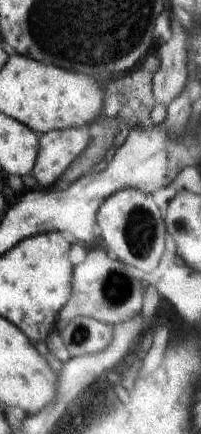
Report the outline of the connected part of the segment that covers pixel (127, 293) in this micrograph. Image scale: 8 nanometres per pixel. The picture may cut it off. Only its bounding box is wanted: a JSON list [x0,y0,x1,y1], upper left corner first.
[59,248,150,329]

